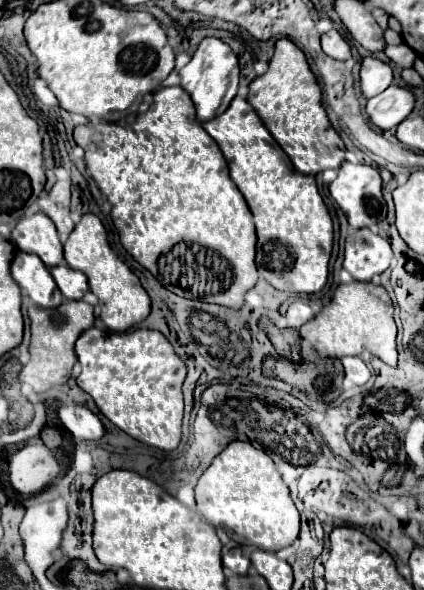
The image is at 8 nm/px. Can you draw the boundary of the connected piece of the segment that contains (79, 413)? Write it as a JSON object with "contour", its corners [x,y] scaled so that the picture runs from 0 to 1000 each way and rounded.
{"contour":[[[158,683],[139,693],[139,710],[149,724],[191,747],[229,747],[243,741],[243,717],[238,710],[205,690]]]}

